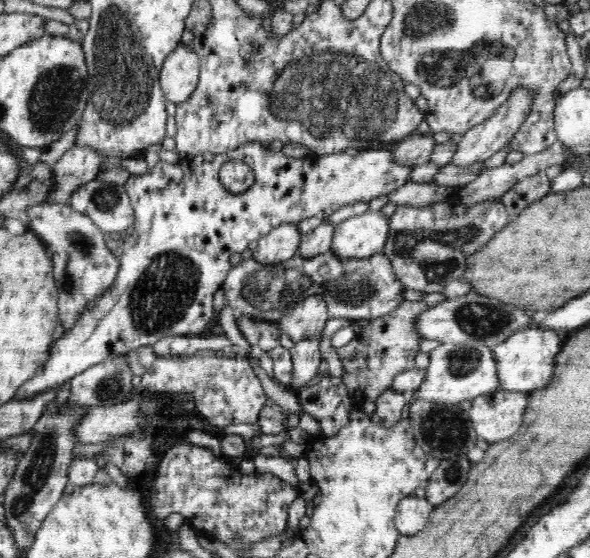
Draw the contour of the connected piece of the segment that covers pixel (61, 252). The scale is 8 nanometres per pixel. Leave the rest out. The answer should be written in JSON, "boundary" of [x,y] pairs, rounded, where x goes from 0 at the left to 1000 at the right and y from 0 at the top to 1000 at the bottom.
{"boundary":[[[73,362],[46,376],[46,407],[73,435],[90,470],[90,495],[100,513],[100,577],[110,595],[127,584],[131,570],[147,552],[147,541],[161,538],[181,520],[202,486],[202,466],[180,437],[175,418],[154,391],[136,384],[115,367]]]}

